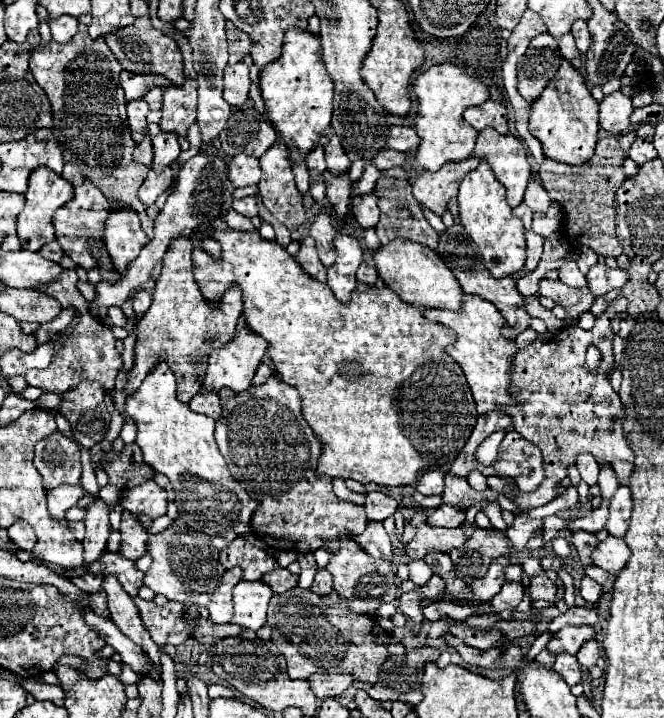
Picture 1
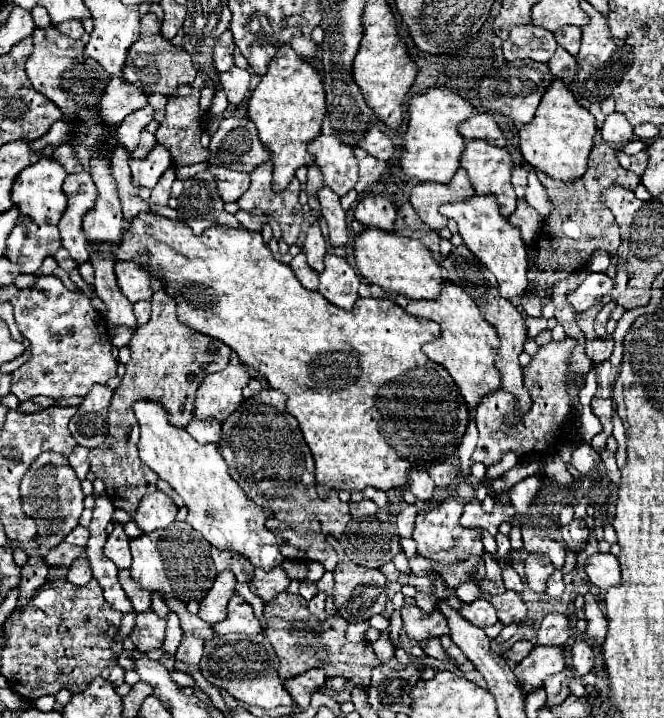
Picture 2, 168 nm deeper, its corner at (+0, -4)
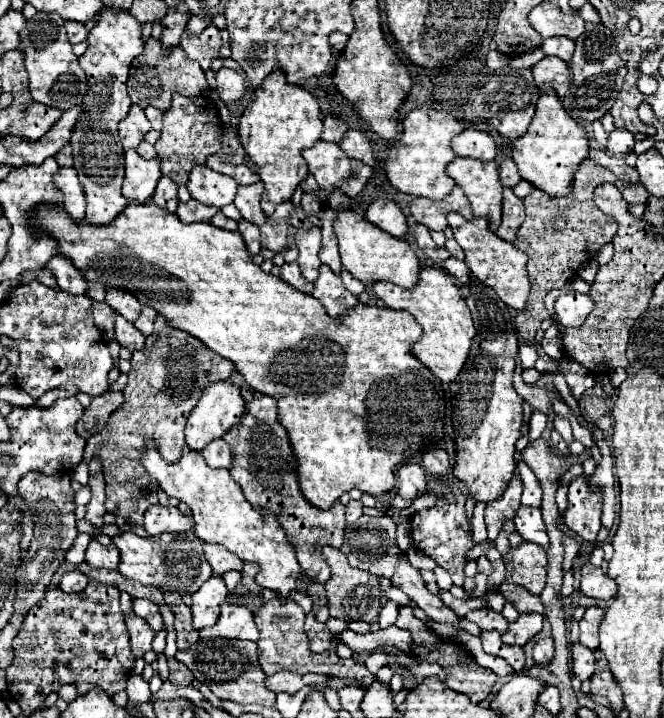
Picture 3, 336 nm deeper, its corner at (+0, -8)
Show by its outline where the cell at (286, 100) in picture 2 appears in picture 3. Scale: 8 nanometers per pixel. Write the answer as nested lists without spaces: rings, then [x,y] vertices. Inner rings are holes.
[[[273,71],[263,79],[263,85],[255,89],[251,103],[240,118],[237,135],[245,147],[247,163],[265,185],[261,195],[261,209],[265,215],[273,215],[279,203],[291,201],[295,189],[305,181],[307,163],[301,159],[301,151],[319,141],[321,123],[323,121],[317,99],[297,85],[285,83],[283,71]]]

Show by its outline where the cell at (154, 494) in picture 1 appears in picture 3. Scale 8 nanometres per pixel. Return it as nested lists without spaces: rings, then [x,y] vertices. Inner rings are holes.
[[[151,505],[145,513],[145,529],[149,535],[187,533],[193,529],[193,519],[185,517],[177,507]]]

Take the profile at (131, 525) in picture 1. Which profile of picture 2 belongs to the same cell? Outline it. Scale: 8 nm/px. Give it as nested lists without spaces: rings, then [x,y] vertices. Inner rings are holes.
[[[115,523],[113,533],[107,539],[107,557],[119,567],[119,569],[127,569],[131,567],[131,553],[129,553],[129,537],[125,535],[125,529],[121,523]]]

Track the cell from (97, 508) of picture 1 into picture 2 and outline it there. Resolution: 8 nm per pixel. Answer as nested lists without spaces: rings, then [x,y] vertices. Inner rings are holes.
[[[83,553],[83,555],[77,557],[77,559],[73,561],[73,565],[69,567],[67,579],[69,579],[73,585],[85,585],[91,577],[93,577],[93,575],[91,575],[89,559],[87,559],[87,553]]]

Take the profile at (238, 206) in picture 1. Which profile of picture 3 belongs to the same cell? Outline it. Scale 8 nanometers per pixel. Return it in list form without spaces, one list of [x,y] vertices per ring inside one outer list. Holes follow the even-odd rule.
[[[239,221],[239,233],[245,241],[245,247],[251,255],[257,255],[261,251],[261,245],[259,245],[259,229],[253,225],[253,223],[247,223],[247,221]]]

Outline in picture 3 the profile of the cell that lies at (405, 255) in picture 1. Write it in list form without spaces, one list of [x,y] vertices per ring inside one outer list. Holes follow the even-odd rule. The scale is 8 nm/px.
[[[341,209],[333,221],[333,229],[339,241],[341,263],[355,279],[363,281],[365,285],[371,285],[375,279],[383,279],[405,289],[415,287],[421,263],[415,251],[407,245],[407,241],[387,235],[383,229],[357,215],[353,209]]]

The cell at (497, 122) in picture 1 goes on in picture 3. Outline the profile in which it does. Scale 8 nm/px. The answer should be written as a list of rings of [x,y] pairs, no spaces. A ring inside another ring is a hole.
[[[465,129],[463,133],[455,135],[451,147],[457,157],[471,157],[479,161],[495,161],[497,157],[497,147],[493,137],[477,129]]]

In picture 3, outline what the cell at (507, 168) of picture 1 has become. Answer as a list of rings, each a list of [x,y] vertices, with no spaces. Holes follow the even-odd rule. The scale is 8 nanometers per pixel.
[[[455,157],[455,161],[447,165],[447,175],[467,195],[473,215],[485,217],[489,221],[489,229],[495,231],[501,225],[501,193],[503,193],[497,163]]]

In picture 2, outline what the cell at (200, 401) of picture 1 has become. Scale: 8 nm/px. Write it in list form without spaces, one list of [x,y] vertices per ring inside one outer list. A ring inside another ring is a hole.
[[[195,415],[191,417],[187,431],[191,437],[195,437],[199,443],[219,443],[221,439],[221,421],[215,421],[205,417],[205,419],[197,419]]]

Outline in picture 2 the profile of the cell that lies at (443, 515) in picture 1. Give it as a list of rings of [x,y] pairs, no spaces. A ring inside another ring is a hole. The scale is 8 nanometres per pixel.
[[[473,499],[473,501],[469,501],[469,503],[465,503],[465,511],[463,511],[463,515],[461,515],[461,525],[475,525],[475,527],[481,527],[481,529],[487,529],[489,533],[497,533],[497,529],[499,529],[499,525],[503,523],[503,521],[507,521],[507,523],[511,523],[511,519],[513,519],[513,515],[515,515],[515,509],[513,507],[499,507],[499,505],[495,505],[495,509],[491,511],[491,515],[489,513],[485,513],[483,509],[481,509],[481,503],[477,501],[477,499]]]

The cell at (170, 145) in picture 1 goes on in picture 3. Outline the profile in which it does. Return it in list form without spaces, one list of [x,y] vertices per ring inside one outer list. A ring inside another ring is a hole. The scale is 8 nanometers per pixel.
[[[135,149],[125,151],[125,179],[123,179],[123,195],[129,201],[145,203],[151,199],[155,191],[155,183],[159,181],[159,159],[143,159]]]

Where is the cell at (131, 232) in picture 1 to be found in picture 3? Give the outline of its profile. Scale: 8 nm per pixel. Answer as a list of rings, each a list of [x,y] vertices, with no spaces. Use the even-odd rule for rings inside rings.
[[[107,291],[107,297],[105,297],[105,303],[117,311],[119,315],[123,315],[129,323],[133,323],[137,317],[139,317],[139,311],[141,311],[141,303],[131,297],[127,291]]]

